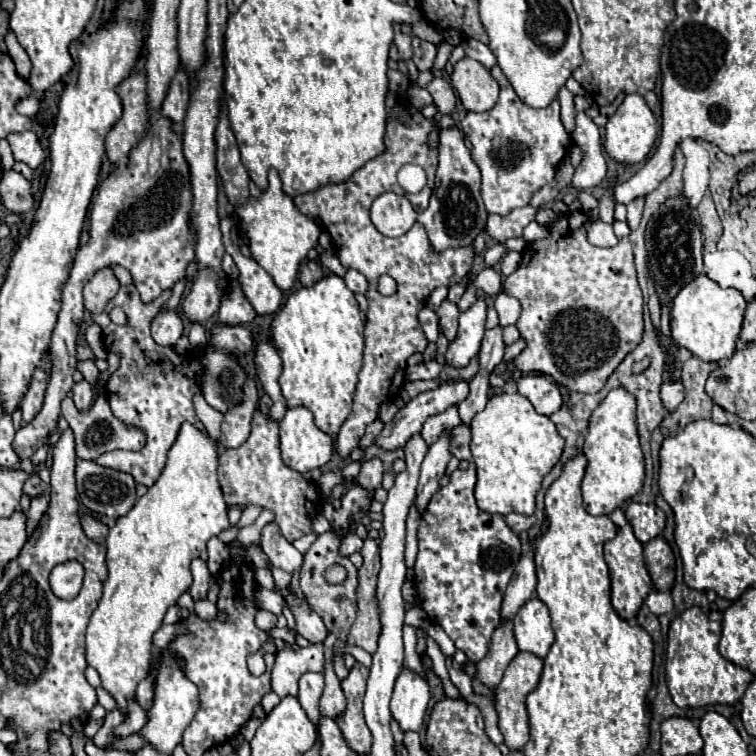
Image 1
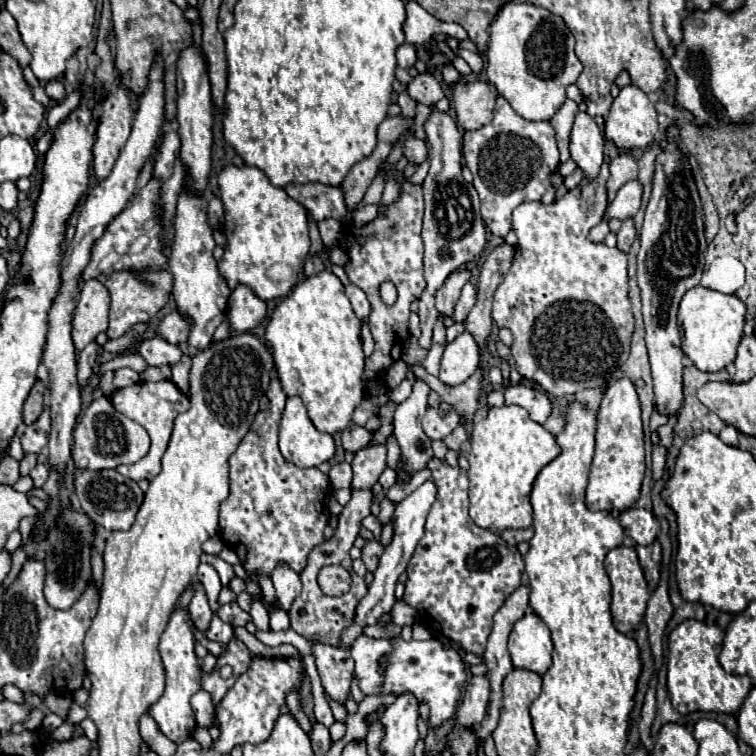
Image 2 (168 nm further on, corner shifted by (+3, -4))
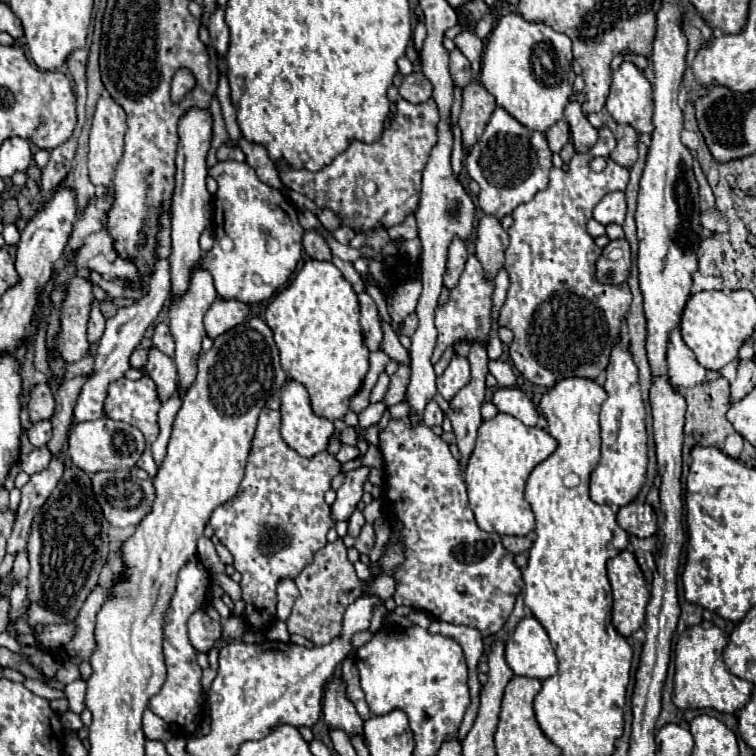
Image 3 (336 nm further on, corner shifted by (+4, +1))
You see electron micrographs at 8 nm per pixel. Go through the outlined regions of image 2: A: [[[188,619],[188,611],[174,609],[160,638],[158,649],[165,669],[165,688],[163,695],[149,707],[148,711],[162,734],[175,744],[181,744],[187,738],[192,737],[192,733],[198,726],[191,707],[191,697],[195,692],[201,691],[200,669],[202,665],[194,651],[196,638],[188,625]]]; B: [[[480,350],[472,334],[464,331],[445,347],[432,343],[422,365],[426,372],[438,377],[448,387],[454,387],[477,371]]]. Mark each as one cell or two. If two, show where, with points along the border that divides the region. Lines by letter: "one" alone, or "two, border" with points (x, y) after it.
A: one
B: two, border (444, 347), (439, 363), (438, 376)

